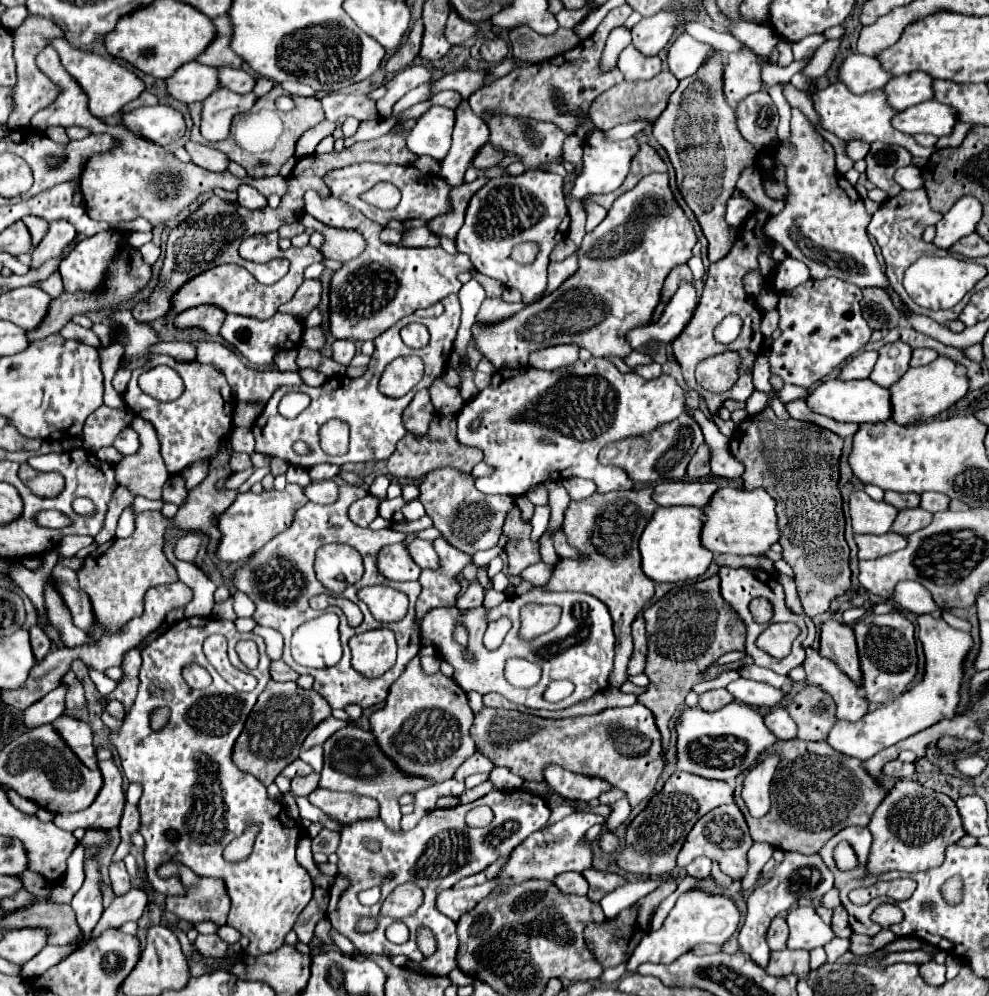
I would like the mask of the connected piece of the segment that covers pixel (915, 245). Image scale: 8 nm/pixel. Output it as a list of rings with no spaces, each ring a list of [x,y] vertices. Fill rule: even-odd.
[[[924,188],[912,190],[912,192],[902,190],[896,198],[888,198],[888,200],[876,210],[876,214],[872,216],[872,222],[868,224],[868,234],[872,234],[872,236],[876,238],[876,242],[878,242],[878,246],[880,246],[882,256],[884,256],[884,262],[886,262],[886,276],[888,276],[892,288],[894,288],[894,290],[898,292],[898,296],[902,298],[902,302],[904,302],[912,312],[930,316],[930,318],[934,318],[936,322],[944,324],[944,322],[948,322],[948,320],[954,320],[954,318],[960,314],[960,310],[966,306],[970,294],[966,294],[966,296],[962,298],[962,302],[956,304],[954,308],[934,312],[934,310],[924,310],[924,308],[916,306],[916,304],[910,300],[910,296],[908,296],[908,292],[904,290],[904,286],[902,286],[904,270],[906,270],[912,262],[916,262],[918,258],[928,256],[928,254],[932,254],[932,256],[948,256],[948,254],[950,254],[948,250],[936,250],[936,246],[922,242],[922,232],[924,232],[924,228],[930,226],[930,224],[940,222],[940,218],[942,218],[942,214],[930,208],[928,196],[926,196],[926,190],[924,190]]]

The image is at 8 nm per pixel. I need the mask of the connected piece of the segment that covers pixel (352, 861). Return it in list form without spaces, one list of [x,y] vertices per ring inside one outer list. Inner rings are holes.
[[[514,790],[514,792],[490,792],[486,796],[482,796],[480,800],[472,802],[472,804],[460,804],[456,808],[448,808],[448,810],[432,810],[428,812],[418,824],[416,828],[404,832],[392,832],[386,828],[386,824],[382,822],[382,818],[374,818],[374,820],[360,820],[354,824],[346,824],[342,828],[342,840],[340,846],[336,850],[338,856],[338,874],[336,874],[336,888],[338,892],[330,892],[330,902],[328,902],[328,910],[326,916],[332,922],[332,928],[346,936],[356,950],[364,952],[364,954],[404,954],[410,960],[420,962],[426,970],[434,972],[436,976],[446,976],[450,970],[456,968],[454,956],[456,956],[456,948],[458,948],[458,940],[456,940],[456,924],[450,918],[446,918],[444,914],[440,914],[434,908],[434,900],[436,894],[452,888],[460,878],[466,876],[464,864],[470,862],[470,874],[478,874],[482,872],[486,866],[490,866],[498,856],[506,856],[510,854],[520,842],[524,842],[524,838],[528,838],[532,832],[540,830],[540,826],[546,824],[550,812],[546,810],[546,802],[540,796],[534,796],[526,790]],[[476,806],[490,806],[494,812],[494,820],[490,826],[486,828],[468,828],[464,824],[464,816],[468,810],[476,808]],[[364,840],[378,840],[382,844],[380,852],[372,854],[368,852],[362,842]],[[392,874],[392,878],[388,880],[386,876]],[[404,882],[414,882],[416,886],[422,888],[424,892],[424,902],[422,906],[412,914],[402,918],[402,922],[410,928],[410,940],[402,946],[390,944],[384,936],[384,930],[394,922],[394,918],[388,916],[380,916],[380,924],[378,928],[370,934],[370,936],[362,936],[354,930],[356,920],[360,916],[374,916],[378,918],[380,914],[380,906],[386,900],[386,896],[400,884]],[[378,886],[382,890],[380,900],[374,906],[362,906],[356,898],[356,894],[360,890]],[[418,928],[428,928],[434,938],[436,938],[436,952],[434,956],[430,956],[430,960],[422,958],[422,952],[418,950],[416,944],[416,932]]]

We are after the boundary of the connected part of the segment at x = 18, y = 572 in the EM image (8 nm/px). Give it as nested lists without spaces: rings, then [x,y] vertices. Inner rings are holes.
[[[50,550],[48,554],[44,554],[44,564],[38,570],[28,570],[28,568],[18,568],[12,566],[10,570],[10,578],[24,590],[24,594],[32,600],[34,610],[38,619],[38,626],[41,629],[50,627],[50,620],[48,614],[44,612],[44,582],[48,578],[48,574],[52,574],[52,568],[56,566],[60,554],[56,550]]]

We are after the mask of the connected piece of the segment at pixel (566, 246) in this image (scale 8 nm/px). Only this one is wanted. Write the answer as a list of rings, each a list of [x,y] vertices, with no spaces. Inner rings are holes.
[[[564,238],[564,240],[560,240],[556,246],[554,246],[554,250],[552,250],[552,254],[550,254],[550,260],[552,262],[558,262],[558,260],[564,260],[566,256],[570,256],[570,254],[574,254],[576,252],[576,244],[570,240],[570,238]]]

